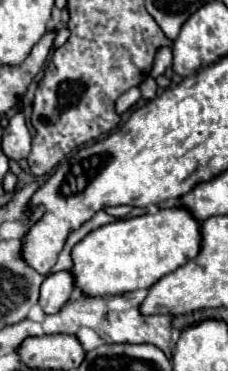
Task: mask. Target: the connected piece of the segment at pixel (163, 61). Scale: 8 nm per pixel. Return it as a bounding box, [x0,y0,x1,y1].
[150,47,172,79]

